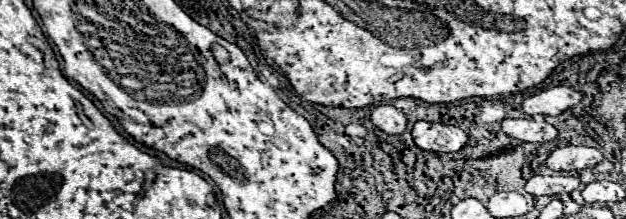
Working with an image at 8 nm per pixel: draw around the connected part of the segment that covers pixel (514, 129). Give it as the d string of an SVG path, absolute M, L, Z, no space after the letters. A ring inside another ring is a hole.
M504 118L502 120L502 130L510 138L516 138L520 142L550 142L558 136L558 130L544 122L544 118Z

